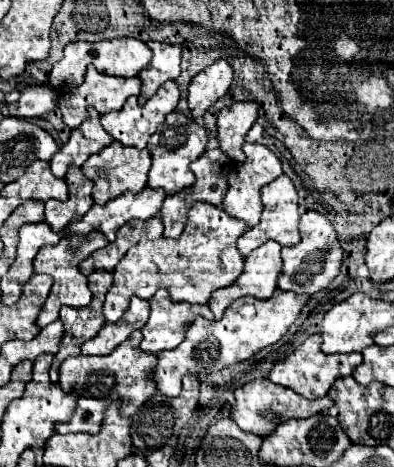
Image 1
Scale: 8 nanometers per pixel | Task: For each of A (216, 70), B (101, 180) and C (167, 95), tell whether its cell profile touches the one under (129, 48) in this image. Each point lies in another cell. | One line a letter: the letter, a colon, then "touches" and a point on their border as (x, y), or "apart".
A: apart
B: apart
C: apart

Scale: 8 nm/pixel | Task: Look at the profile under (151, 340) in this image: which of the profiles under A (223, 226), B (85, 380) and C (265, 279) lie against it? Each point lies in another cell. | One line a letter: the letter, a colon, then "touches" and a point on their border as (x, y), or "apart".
A: touches (176, 301)
B: touches (142, 348)
C: touches (211, 310)

